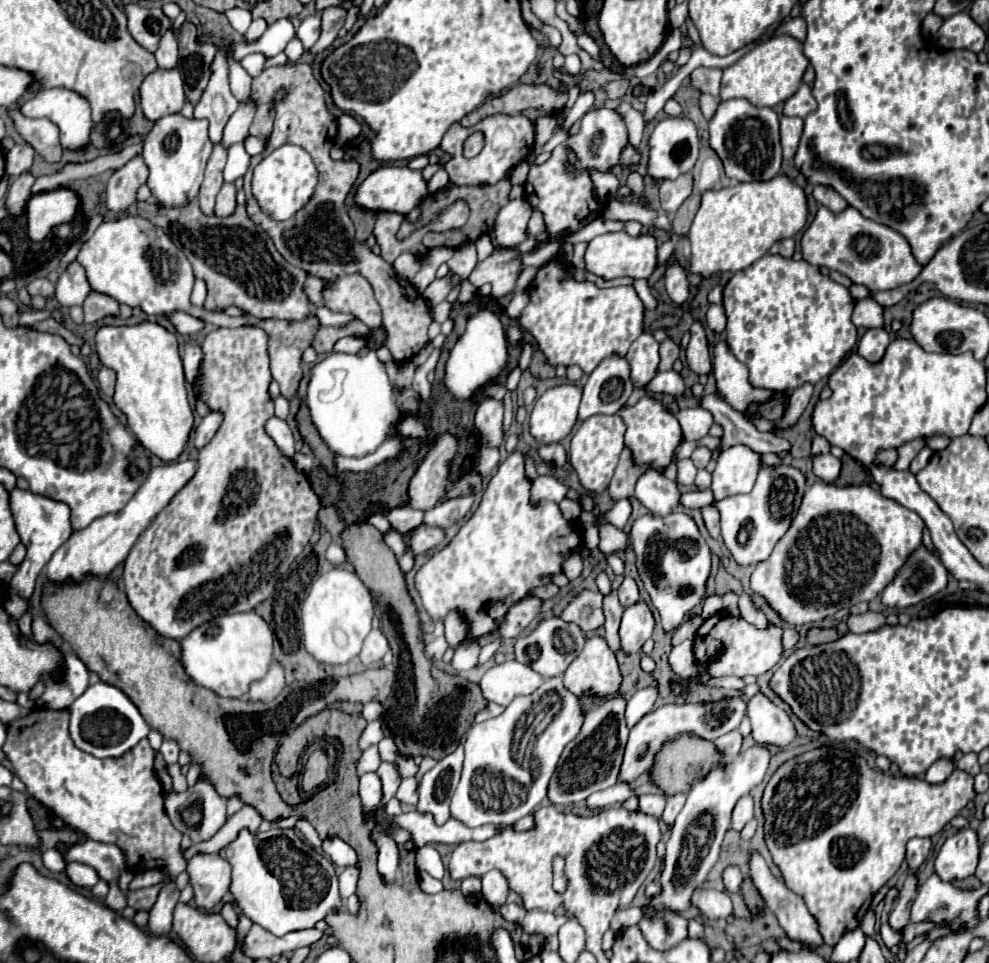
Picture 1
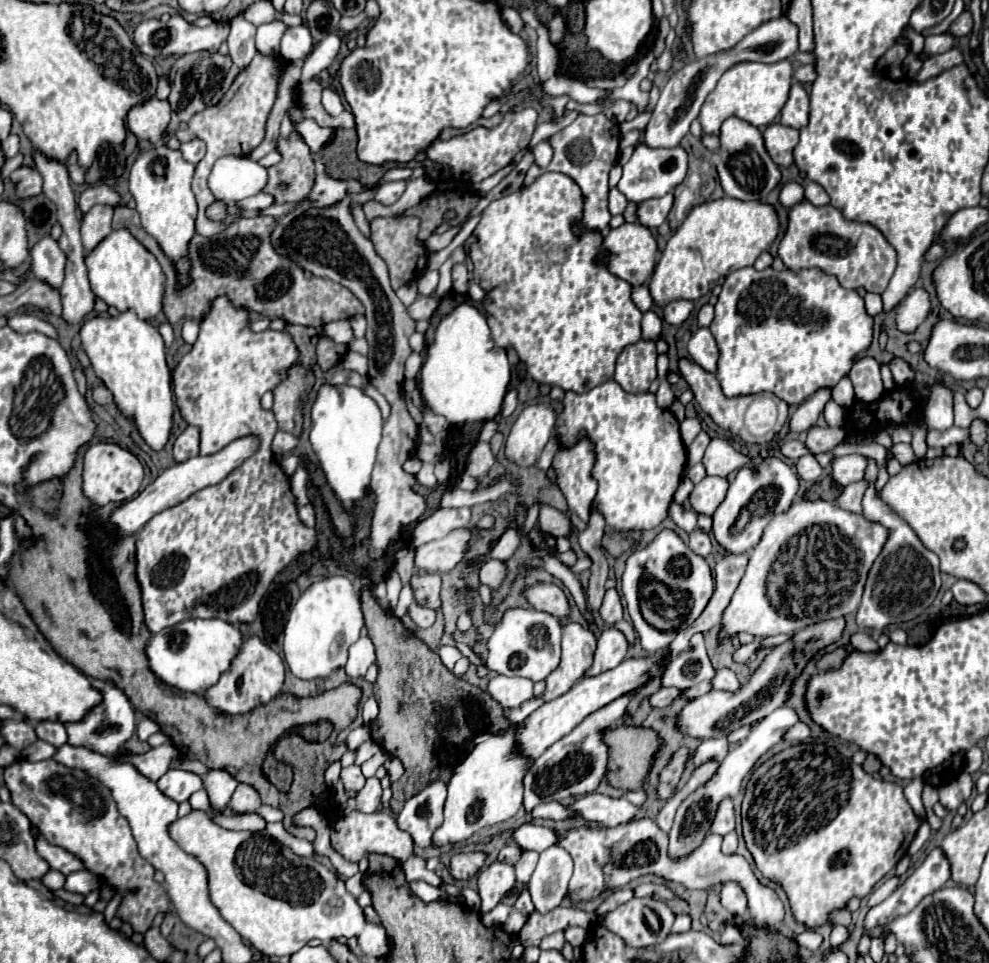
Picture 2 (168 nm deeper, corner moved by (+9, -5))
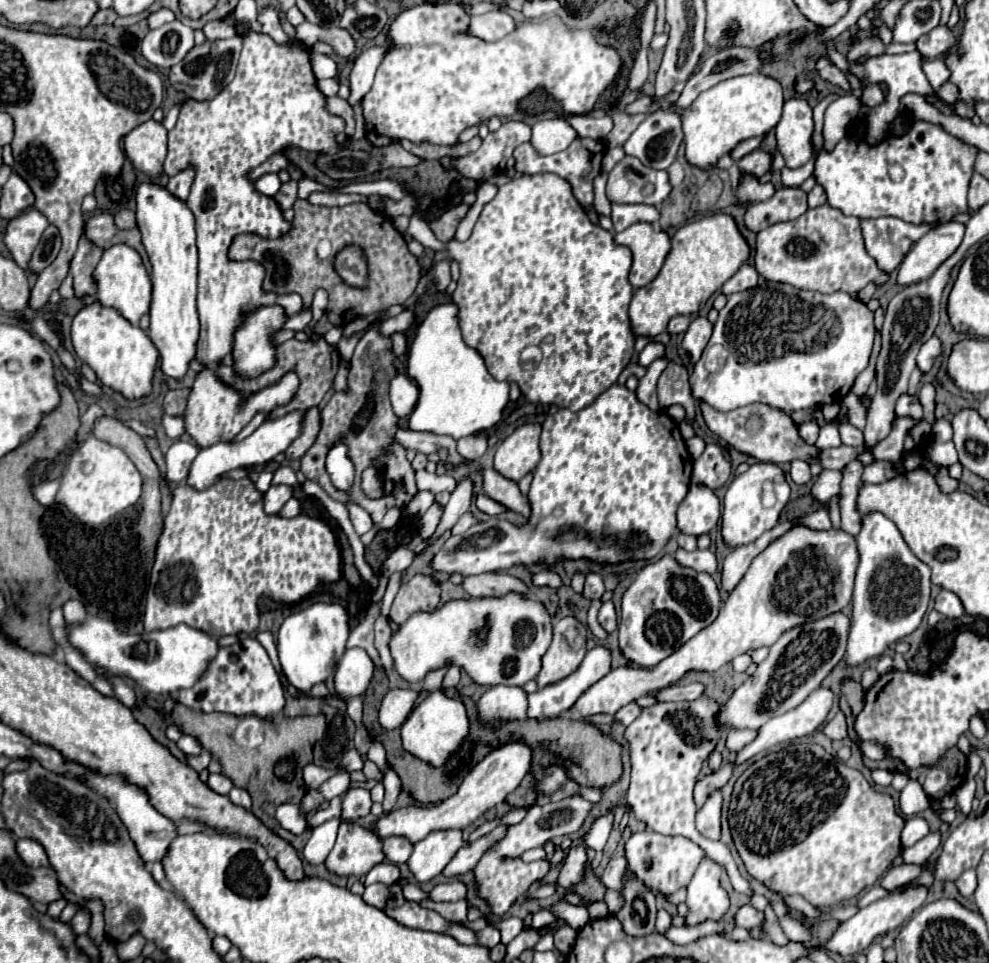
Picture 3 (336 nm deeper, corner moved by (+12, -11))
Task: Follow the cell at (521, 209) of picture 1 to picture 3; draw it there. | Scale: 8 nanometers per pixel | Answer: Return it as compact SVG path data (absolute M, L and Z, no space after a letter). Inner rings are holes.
M533 174L533 176L519 176L519 178L511 178L509 182L499 186L497 196L485 204L471 236L465 242L455 242L451 240L449 244L445 244L435 238L435 234L431 232L431 228L417 216L411 216L411 224L409 224L409 234L419 240L423 246L431 248L433 251L446 250L448 257L459 262L461 266L461 278L457 280L457 290L453 292L453 302L459 306L459 324L463 330L463 340L467 346L475 348L485 364L487 370L491 372L491 376L495 380L507 380L507 382L517 382L525 400L527 402L535 402L535 404L557 404L559 408L569 408L573 412L589 406L603 390L607 390L611 384L617 382L619 374L623 372L623 368L629 364L631 356L633 356L633 346L635 346L635 332L631 328L631 320L627 314L629 302L633 298L633 288L627 280L629 268L631 268L631 252L625 246L615 246L613 242L613 234L603 230L601 226L595 226L585 210L581 208L581 204L575 200L573 192L571 192L571 184L567 184L567 180L563 180L561 176L555 174ZM529 344L537 344L543 350L543 360L535 370L523 370L521 368L521 360L519 354L523 348L527 348Z

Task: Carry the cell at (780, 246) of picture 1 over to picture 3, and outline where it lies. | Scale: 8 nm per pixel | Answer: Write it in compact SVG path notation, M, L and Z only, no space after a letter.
M745 264L745 266L739 268L739 272L737 272L733 278L729 278L729 280L723 284L721 292L723 292L725 296L727 296L727 294L733 294L733 292L741 292L741 290L753 288L753 286L757 284L757 280L759 280L759 274L755 272L755 266Z

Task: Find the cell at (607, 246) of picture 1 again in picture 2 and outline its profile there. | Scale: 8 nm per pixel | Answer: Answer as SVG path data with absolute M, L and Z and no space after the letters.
M624 222L620 228L612 228L604 238L602 250L610 252L610 272L626 278L632 286L646 284L656 266L658 242L650 228L638 222Z

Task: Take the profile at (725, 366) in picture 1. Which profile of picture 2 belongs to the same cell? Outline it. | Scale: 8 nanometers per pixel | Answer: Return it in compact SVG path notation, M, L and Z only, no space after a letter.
M700 326L692 334L692 338L688 340L688 356L690 356L690 360L700 364L708 372L714 372L716 354L718 354L718 350L714 350L714 336L712 336L710 328Z

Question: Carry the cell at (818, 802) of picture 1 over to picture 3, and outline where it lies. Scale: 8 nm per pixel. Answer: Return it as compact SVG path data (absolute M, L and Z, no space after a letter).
M801 742L753 762L737 778L729 826L749 876L777 894L799 894L813 906L831 908L859 896L891 868L895 856L903 850L901 830L905 818L899 814L895 800L877 792L859 770L839 762L819 744Z

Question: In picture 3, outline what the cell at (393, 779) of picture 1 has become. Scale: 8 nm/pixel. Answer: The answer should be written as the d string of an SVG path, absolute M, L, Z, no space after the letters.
M351 788L343 796L343 820L359 820L371 812L371 796L365 788Z

